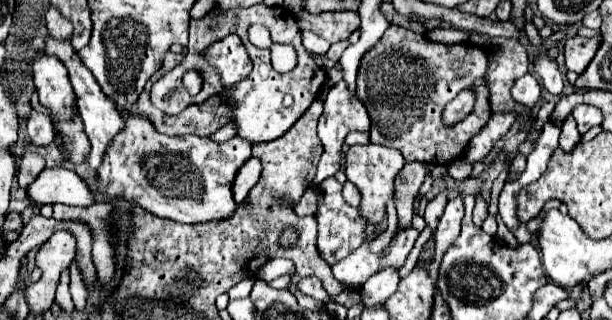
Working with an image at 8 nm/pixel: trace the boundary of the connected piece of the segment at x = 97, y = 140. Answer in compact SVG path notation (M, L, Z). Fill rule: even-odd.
M47 36L47 48L45 48L47 54L55 54L69 70L69 78L71 78L71 84L75 88L75 94L77 94L77 108L79 108L79 116L85 124L85 132L89 136L89 142L91 142L91 150L89 154L85 156L85 162L91 166L91 168L99 168L103 164L103 156L105 156L105 150L111 146L111 140L123 130L123 118L119 118L119 112L113 104L111 98L107 98L107 94L103 94L103 90L99 88L99 84L93 80L91 72L81 64L77 52L73 50L71 42L65 40L65 42L59 42L59 40L51 40Z

